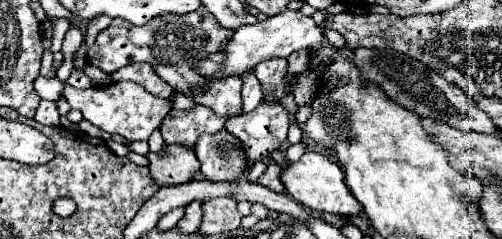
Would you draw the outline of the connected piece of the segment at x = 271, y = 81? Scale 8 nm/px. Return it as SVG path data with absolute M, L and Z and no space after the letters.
M272 58L270 62L260 62L254 68L254 74L262 82L264 100L280 100L284 94L284 88L288 84L286 78L286 60L284 58Z

